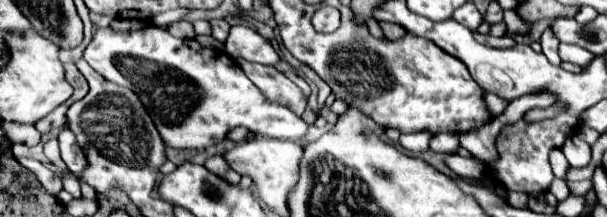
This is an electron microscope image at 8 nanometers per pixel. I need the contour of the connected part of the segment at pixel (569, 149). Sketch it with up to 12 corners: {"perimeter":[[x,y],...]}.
{"perimeter":[[576,135],[566,141],[562,153],[572,167],[590,163],[590,145]]}

